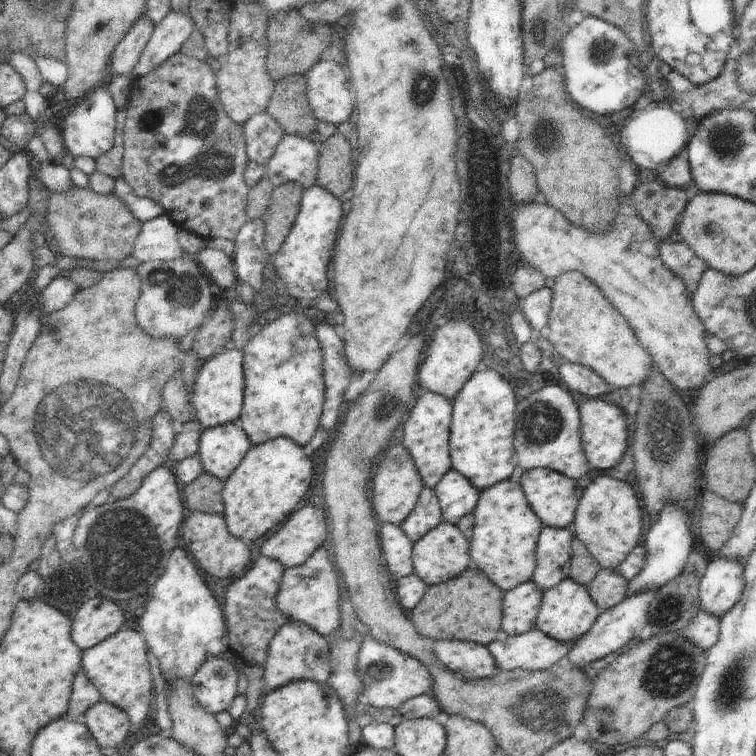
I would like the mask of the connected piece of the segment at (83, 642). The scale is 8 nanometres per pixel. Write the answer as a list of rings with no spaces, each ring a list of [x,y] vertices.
[[[100,596],[86,601],[72,622],[71,639],[83,652],[126,627],[124,612],[114,601]]]

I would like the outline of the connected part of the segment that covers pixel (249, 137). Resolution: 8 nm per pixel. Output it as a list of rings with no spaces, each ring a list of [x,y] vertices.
[[[267,112],[252,116],[244,124],[247,157],[265,167],[286,134],[281,124]]]

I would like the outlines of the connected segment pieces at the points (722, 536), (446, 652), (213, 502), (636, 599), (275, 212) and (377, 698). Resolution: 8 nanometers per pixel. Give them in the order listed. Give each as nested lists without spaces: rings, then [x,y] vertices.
[[[702,491],[700,516],[701,533],[698,539],[710,550],[720,550],[732,536],[740,520],[743,503],[731,503],[712,491]]]
[[[434,641],[437,659],[452,672],[485,679],[498,676],[496,659],[487,646],[472,641]]]
[[[203,472],[194,482],[184,485],[181,494],[187,513],[222,514],[224,485],[225,481],[206,472]]]
[[[655,589],[647,590],[631,597],[626,597],[620,604],[617,604],[610,610],[603,611],[596,619],[596,622],[591,626],[591,629],[583,634],[577,643],[572,646],[570,652],[567,653],[566,658],[579,668],[588,667],[592,662],[608,656],[611,652],[620,650],[632,638],[640,636],[640,633],[646,626],[647,614],[649,613],[649,606],[651,600],[655,597]]]
[[[290,181],[276,187],[271,194],[266,210],[265,249],[272,258],[280,250],[294,224],[304,191],[299,182]]]
[[[365,635],[358,653],[357,669],[363,680],[363,702],[378,708],[397,709],[407,700],[430,693],[435,685],[430,671],[417,659],[389,644]]]

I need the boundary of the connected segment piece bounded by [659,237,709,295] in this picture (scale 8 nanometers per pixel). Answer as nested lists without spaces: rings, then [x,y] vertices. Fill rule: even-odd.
[[[671,237],[659,242],[659,251],[664,264],[685,282],[690,294],[697,291],[708,263],[696,256],[684,241]]]

